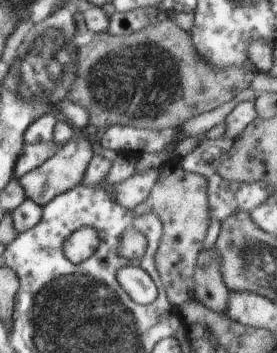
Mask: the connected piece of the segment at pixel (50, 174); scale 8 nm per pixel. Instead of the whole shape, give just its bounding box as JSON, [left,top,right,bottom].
[19,132,92,205]

